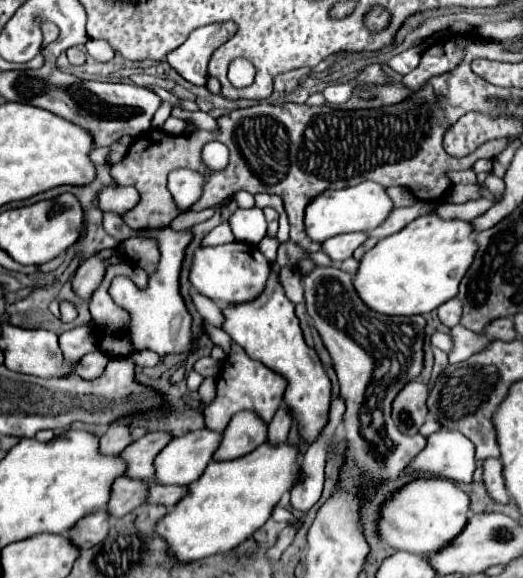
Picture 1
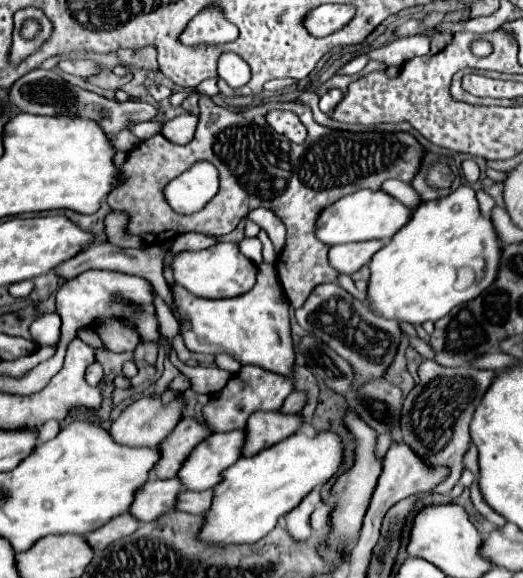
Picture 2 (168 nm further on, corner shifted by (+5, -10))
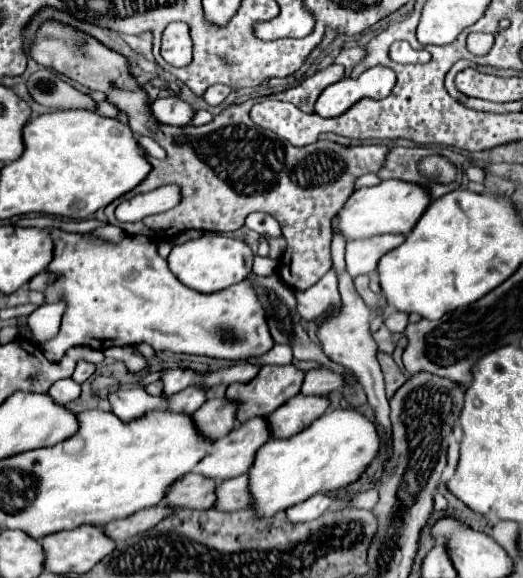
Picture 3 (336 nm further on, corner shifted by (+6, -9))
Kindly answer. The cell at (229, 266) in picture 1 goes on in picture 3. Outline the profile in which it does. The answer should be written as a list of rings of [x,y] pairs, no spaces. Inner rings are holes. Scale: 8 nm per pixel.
[[[206,233],[202,239],[192,239],[176,245],[168,255],[168,267],[186,287],[200,293],[214,293],[246,279],[246,275],[252,271],[252,259],[254,255],[244,241],[218,233]]]

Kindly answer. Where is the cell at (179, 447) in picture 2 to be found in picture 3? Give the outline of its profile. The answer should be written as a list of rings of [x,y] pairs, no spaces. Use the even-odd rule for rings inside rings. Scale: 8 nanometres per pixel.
[[[226,397],[210,399],[208,403],[204,403],[204,407],[200,407],[200,411],[192,413],[192,417],[202,435],[210,439],[220,439],[236,427],[238,405],[240,403],[230,401]]]

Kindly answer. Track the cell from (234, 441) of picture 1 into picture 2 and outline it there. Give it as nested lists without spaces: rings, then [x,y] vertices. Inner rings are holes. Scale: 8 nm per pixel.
[[[255,412],[249,416],[245,426],[245,442],[241,456],[255,456],[261,450],[285,440],[301,428],[297,414],[285,416],[281,412]]]

